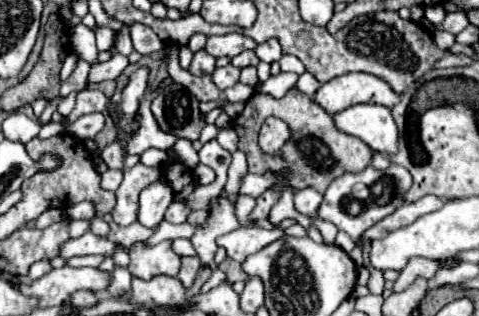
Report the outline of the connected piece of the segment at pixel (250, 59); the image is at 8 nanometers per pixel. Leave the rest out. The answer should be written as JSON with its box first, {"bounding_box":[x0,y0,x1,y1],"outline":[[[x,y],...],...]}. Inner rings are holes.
{"bounding_box":[231,51,259,69],"outline":[[[243,51],[243,53],[239,53],[237,57],[233,57],[231,63],[233,63],[237,69],[243,69],[243,67],[249,67],[249,65],[257,65],[257,63],[259,63],[259,57],[255,55],[255,51]]]}

